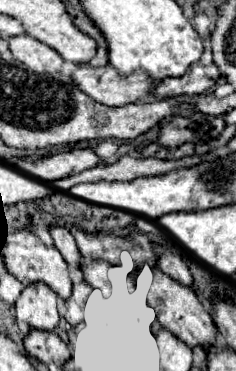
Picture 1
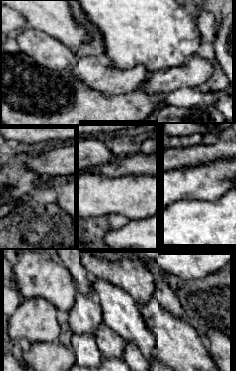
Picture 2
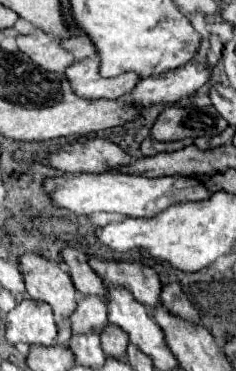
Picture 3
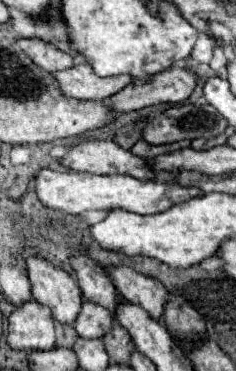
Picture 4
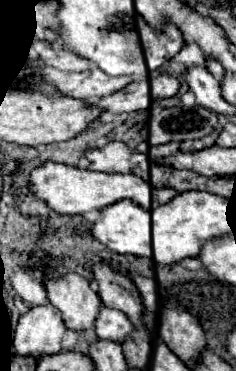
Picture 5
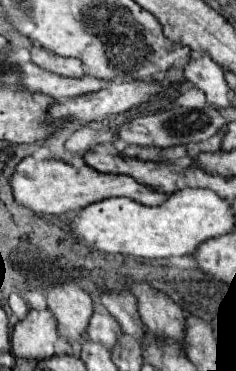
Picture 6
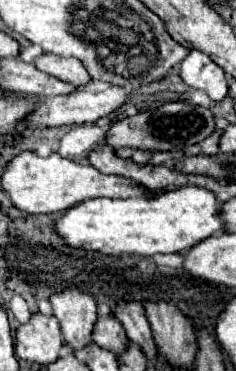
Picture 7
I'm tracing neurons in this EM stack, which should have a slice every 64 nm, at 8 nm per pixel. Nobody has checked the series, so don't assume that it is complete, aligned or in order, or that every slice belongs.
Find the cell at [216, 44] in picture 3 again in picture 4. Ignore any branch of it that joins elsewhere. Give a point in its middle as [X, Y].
[219, 64]

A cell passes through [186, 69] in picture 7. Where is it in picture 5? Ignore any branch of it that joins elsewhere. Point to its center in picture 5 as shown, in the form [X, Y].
[207, 89]

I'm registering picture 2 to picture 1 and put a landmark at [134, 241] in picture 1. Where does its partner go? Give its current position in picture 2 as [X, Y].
[127, 257]

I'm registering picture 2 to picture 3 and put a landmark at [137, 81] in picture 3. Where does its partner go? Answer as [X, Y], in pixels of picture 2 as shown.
[137, 77]

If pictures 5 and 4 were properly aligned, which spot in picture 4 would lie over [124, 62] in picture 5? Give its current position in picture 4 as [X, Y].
[114, 62]

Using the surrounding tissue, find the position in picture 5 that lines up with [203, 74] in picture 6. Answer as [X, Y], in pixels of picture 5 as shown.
[193, 74]

